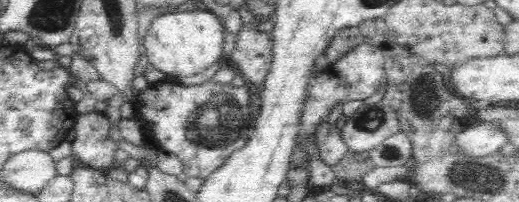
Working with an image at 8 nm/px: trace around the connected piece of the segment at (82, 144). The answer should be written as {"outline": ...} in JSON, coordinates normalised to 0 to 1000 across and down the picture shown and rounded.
{"outline":[[[170,554],[148,574],[145,688],[137,713],[143,812],[208,851],[225,822],[220,767],[229,723],[210,678],[210,584],[200,554]]]}

